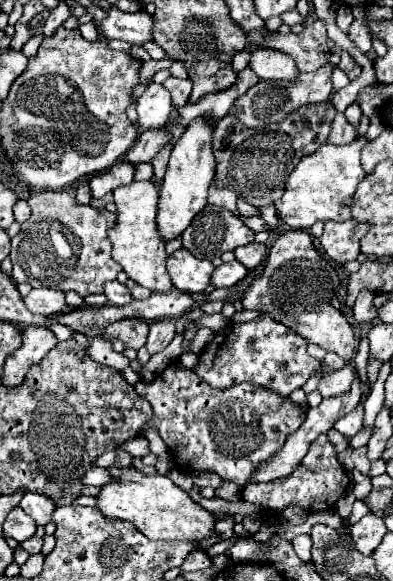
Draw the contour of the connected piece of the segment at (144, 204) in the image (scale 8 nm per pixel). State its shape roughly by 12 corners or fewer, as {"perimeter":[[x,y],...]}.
{"perimeter":[[159,185],[113,191],[113,259],[151,291],[171,289],[157,229]]}

